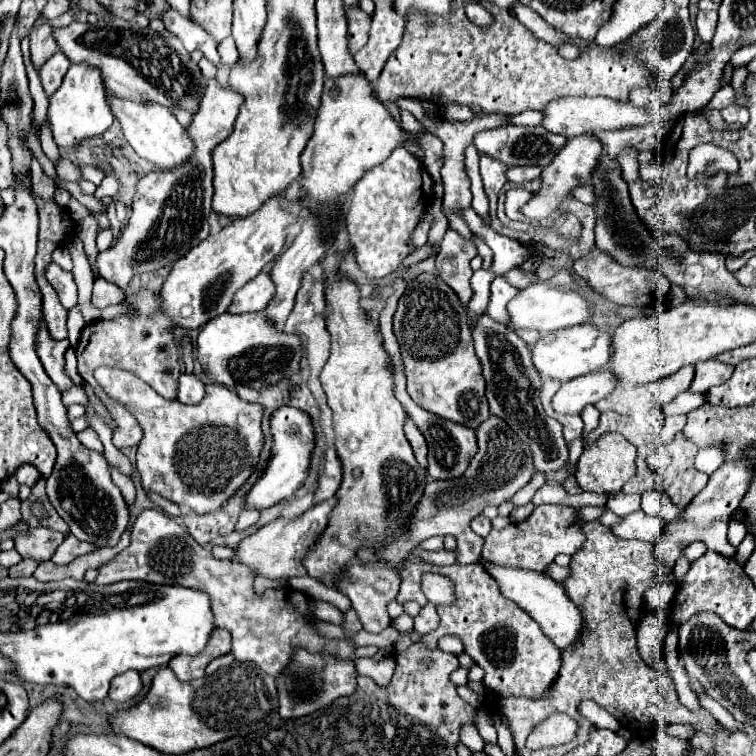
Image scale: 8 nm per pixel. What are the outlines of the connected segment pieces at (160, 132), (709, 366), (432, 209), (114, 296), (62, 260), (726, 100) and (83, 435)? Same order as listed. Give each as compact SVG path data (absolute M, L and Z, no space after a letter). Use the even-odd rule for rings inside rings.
M109 94L109 102L111 102L115 118L123 126L123 134L125 134L127 142L133 146L133 150L141 158L145 158L145 160L153 162L157 168L165 168L165 170L183 166L185 162L193 160L195 144L189 138L187 130L177 122L173 112L169 112L169 108L161 108L157 104L133 104L133 102L121 100L113 94Z
M705 360L695 366L695 375L689 390L705 394L709 388L729 380L731 374L733 374L733 366L717 362L717 360Z
M436 198L432 205L427 209L427 211L434 217L428 235L429 243L440 242L448 228L447 218L442 212L442 202L441 198Z
M95 280L95 286L93 286L93 304L97 308L107 308L111 304L117 304L125 298L125 294L115 286L115 284L109 284L107 280Z
M65 246L57 248L57 252L53 252L53 262L55 262L55 264L59 264L59 266L61 266L63 270L67 270L67 272L71 272L71 268L73 268L71 254L69 254L69 250L67 250Z
M721 88L721 90L713 96L713 100L709 102L709 106L721 110L721 108L733 104L733 100L735 100L735 92L733 92L733 88Z
M87 428L87 430L79 432L77 438L79 438L79 442L83 446L89 446L89 448L93 448L97 452L103 452L103 444L101 444L101 440L99 440L99 436L97 436L97 432L93 428Z

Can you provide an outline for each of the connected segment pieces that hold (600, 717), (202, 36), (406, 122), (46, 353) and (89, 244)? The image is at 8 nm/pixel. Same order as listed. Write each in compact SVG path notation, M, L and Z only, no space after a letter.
M583 702L583 704L581 704L581 712L583 712L583 716L587 716L597 728L607 728L607 730L613 730L613 732L619 730L619 722L617 722L615 718L611 718L609 712L601 710L601 708L599 708L597 704L593 704L593 702Z
M169 8L163 16L163 22L165 22L165 28L169 32L173 32L181 42L183 46L193 52L193 50L201 50L205 54L207 60L211 60L213 64L219 66L219 54L217 54L217 44L213 42L213 38L195 22L191 22L189 18L183 18L175 8Z
M401 110L401 124L403 124L403 128L405 128L407 132L419 134L419 132L425 130L421 124L417 124L417 120L415 120L415 118L411 116L411 112L407 112L407 110Z
M45 322L41 324L41 332L37 336L37 354L39 360L45 366L47 376L53 380L53 384L59 388L59 392L65 392L67 388L75 386L73 380L65 372L65 352L69 348L69 340L53 340L49 334L45 334Z
M87 216L81 226L79 226L79 238L83 240L83 246L85 246L85 252L87 252L87 258L89 258L89 264L91 264L91 270L95 274L95 278L99 278L97 274L97 256L99 256L99 250L95 246L95 236L97 236L97 222L93 216Z

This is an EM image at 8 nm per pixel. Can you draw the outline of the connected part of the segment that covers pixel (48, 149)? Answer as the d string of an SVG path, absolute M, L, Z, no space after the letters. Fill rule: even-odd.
M45 118L43 126L41 126L41 146L43 146L45 154L51 158L51 162L59 160L59 150L55 148L55 142L53 142L49 118Z

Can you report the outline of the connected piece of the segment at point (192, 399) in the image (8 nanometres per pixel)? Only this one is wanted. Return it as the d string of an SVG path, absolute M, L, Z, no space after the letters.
M195 372L179 376L179 394L177 394L179 402L197 404L203 400L203 396L205 396L205 384Z

